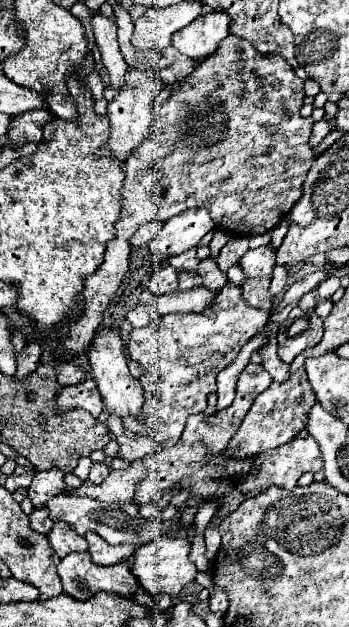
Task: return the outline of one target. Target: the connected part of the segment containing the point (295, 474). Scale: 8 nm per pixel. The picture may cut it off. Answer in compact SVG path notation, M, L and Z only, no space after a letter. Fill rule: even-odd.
M250 363L238 379L236 399L230 407L226 407L214 415L206 415L206 413L190 415L188 425L182 433L182 439L174 447L160 449L160 451L144 457L148 475L142 483L138 483L138 493L134 497L136 505L156 501L178 485L180 489L190 491L190 497L200 497L202 503L216 503L216 515L222 521L226 515L230 515L234 509L238 509L238 505L242 505L246 499L260 495L268 487L276 485L276 487L284 487L284 489L294 489L298 479L306 471L312 471L312 473L320 471L322 459L320 459L318 443L314 443L314 439L310 439L310 437L306 437L306 439L294 437L280 447L268 449L262 455L254 455L248 459L224 455L224 449L228 447L228 441L238 431L246 411L252 407L254 399L270 387L270 383L272 383L272 377L264 371L264 367Z

